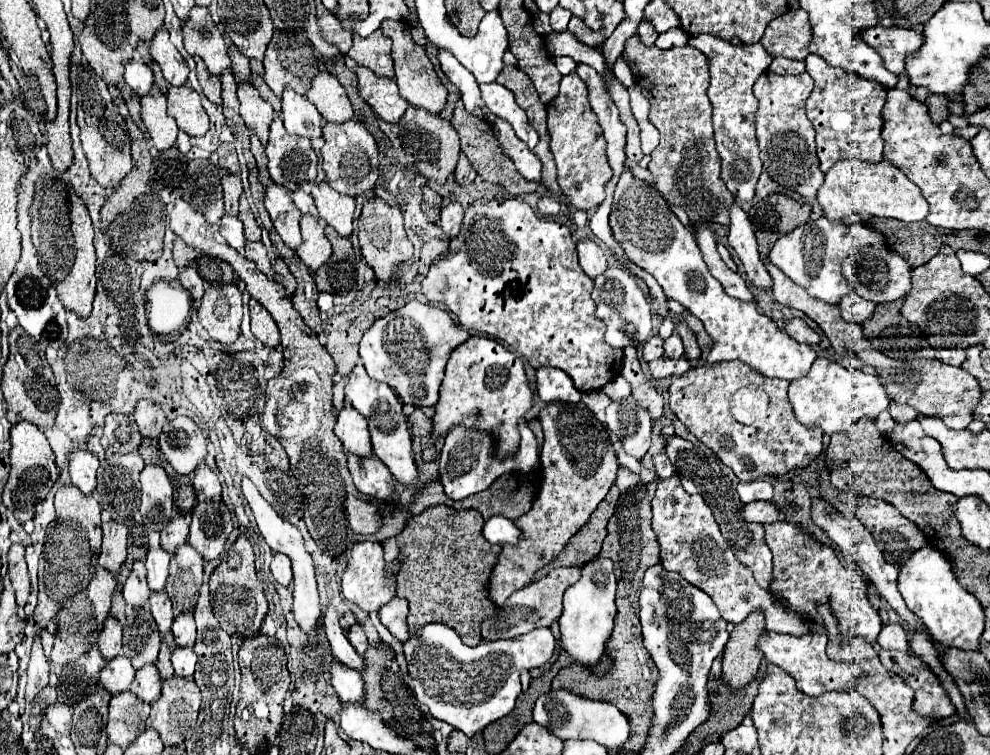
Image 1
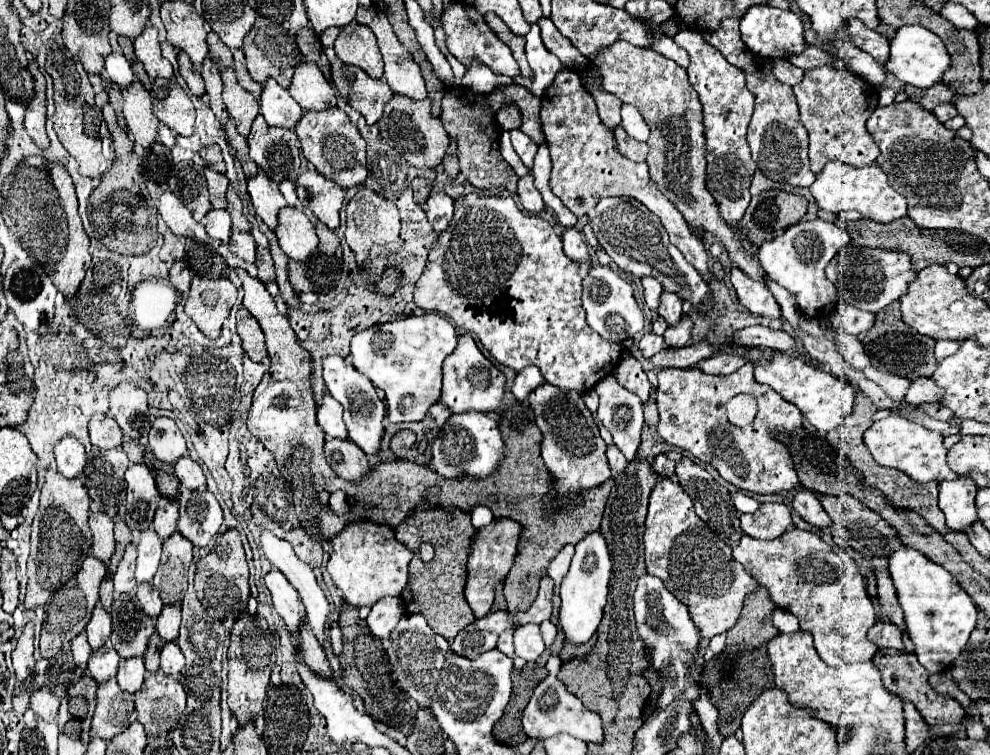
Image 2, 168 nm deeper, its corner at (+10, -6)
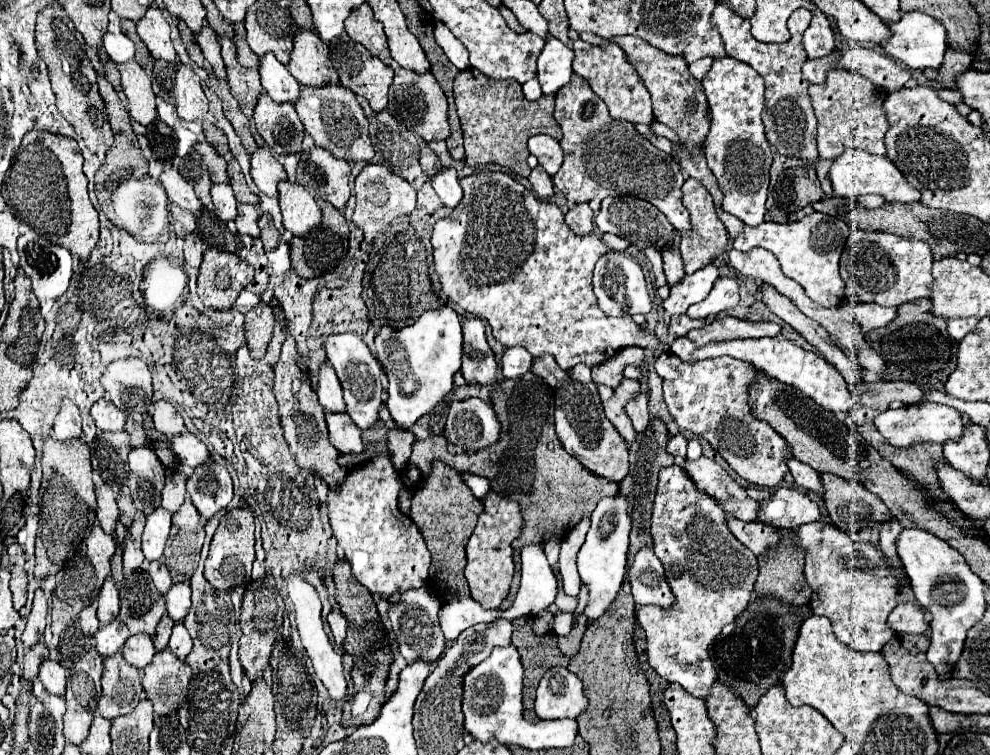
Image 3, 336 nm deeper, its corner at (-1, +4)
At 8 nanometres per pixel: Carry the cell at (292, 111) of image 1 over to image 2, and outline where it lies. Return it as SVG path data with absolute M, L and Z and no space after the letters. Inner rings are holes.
M268 78L260 96L260 114L270 126L294 128L302 116L302 108L286 88L282 88L274 78Z

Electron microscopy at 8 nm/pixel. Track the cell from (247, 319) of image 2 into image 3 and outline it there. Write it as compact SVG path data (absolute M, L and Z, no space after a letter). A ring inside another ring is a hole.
M259 302L245 314L245 336L247 336L247 346L251 350L251 356L255 360L263 358L267 352L267 344L273 336L275 328L275 316L269 304Z

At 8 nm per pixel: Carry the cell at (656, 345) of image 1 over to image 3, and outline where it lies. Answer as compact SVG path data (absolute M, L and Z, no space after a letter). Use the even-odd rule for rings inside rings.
M681 314L681 316L673 316L671 318L669 334L679 338L679 336L685 336L689 330L701 328L701 326L705 326L705 320L691 320L691 318L687 318L687 314Z

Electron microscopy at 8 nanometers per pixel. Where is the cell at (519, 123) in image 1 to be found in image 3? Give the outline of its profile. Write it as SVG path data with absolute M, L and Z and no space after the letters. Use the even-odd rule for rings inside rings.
M537 134L529 138L529 152L539 160L539 166L545 168L547 174L555 174L563 162L563 150L559 142L547 134Z

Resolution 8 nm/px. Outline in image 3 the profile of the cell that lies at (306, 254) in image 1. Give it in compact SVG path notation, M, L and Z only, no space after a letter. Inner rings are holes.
M279 182L279 208L283 226L293 236L307 236L307 232L321 224L321 208L305 186Z

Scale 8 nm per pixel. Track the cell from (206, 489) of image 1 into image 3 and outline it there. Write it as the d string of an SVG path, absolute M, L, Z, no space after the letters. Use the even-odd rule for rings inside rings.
M183 432L183 434L175 436L171 442L173 442L173 450L175 450L179 462L189 468L197 468L211 460L207 446L191 432Z

